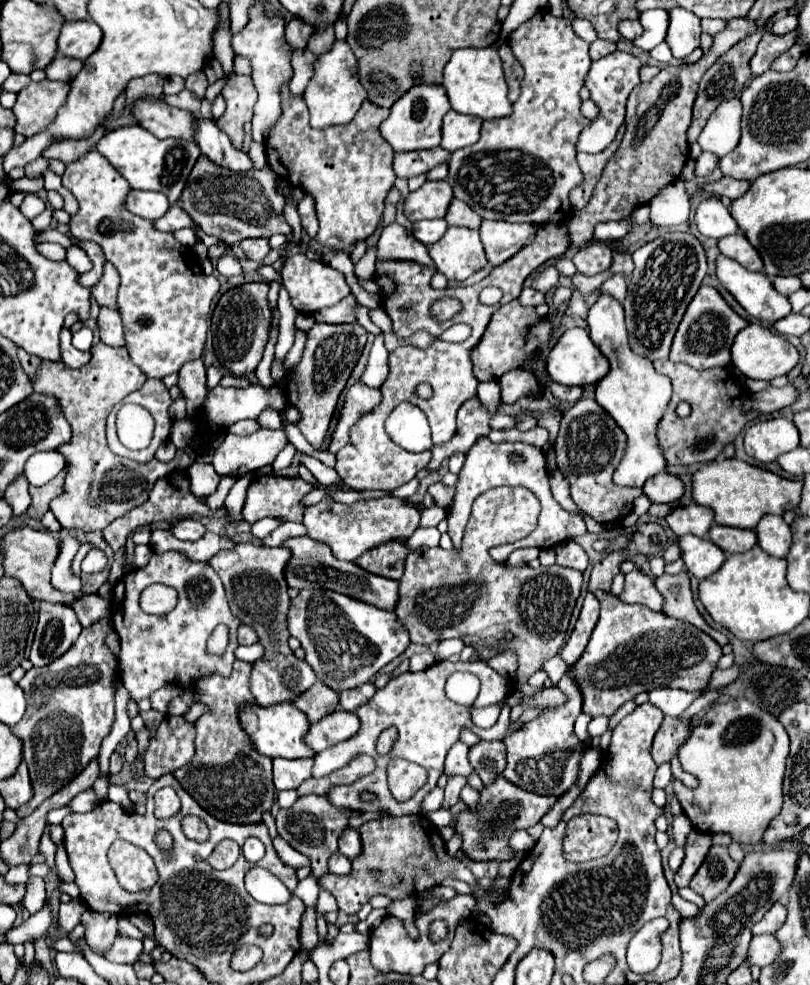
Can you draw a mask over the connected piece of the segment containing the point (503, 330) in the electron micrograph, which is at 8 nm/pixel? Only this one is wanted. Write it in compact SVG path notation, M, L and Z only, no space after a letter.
M511 300L509 304L501 306L493 316L491 322L485 330L485 334L481 336L479 344L473 348L471 352L471 362L473 362L473 374L479 382L493 382L499 380L505 372L511 372L513 368L525 368L527 360L537 356L537 368L533 370L537 382L541 386L545 386L547 390L553 392L553 396L561 402L571 402L575 404L581 396L583 396L583 388L579 386L561 386L555 384L555 380L551 380L545 372L545 360L543 360L543 350L549 348L551 342L551 334L553 334L553 324L549 318L541 318L537 316L535 308L529 306L521 306L519 300Z

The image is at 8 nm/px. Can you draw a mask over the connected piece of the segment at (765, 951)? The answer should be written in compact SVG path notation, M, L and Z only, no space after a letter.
M757 936L751 940L749 952L747 952L747 962L751 966L767 966L775 960L775 956L779 954L779 942L775 940L775 936Z

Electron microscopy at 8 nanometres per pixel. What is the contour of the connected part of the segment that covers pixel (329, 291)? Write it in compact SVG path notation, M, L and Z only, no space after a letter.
M293 254L285 260L285 266L281 270L283 276L283 284L291 296L291 304L297 308L297 312L301 314L315 314L321 308L333 306L339 300L343 300L345 296L349 296L349 286L343 278L343 274L339 274L335 268L321 264L317 260L309 260L305 254Z

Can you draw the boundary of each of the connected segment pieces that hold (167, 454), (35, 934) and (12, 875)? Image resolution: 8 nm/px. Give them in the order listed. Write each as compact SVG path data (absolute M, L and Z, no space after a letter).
M165 442L159 450L157 450L157 454L155 454L155 458L159 458L161 462L169 462L171 458L175 458L175 452L177 452L177 448L175 448L175 444L173 442Z
M45 906L37 914L31 914L21 926L5 932L3 944L23 944L25 940L37 940L37 938L45 936L45 932L51 928L51 924L53 924L51 910Z
M21 864L17 868L9 868L9 872L5 874L7 882L13 882L13 884L19 884L19 882L27 882L29 880L29 866L27 864Z

